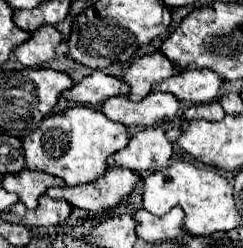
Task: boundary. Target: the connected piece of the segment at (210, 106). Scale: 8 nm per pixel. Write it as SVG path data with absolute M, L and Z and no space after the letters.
M218 101L206 103L206 105L190 105L184 111L186 119L206 119L206 121L220 121L224 117L224 109Z

